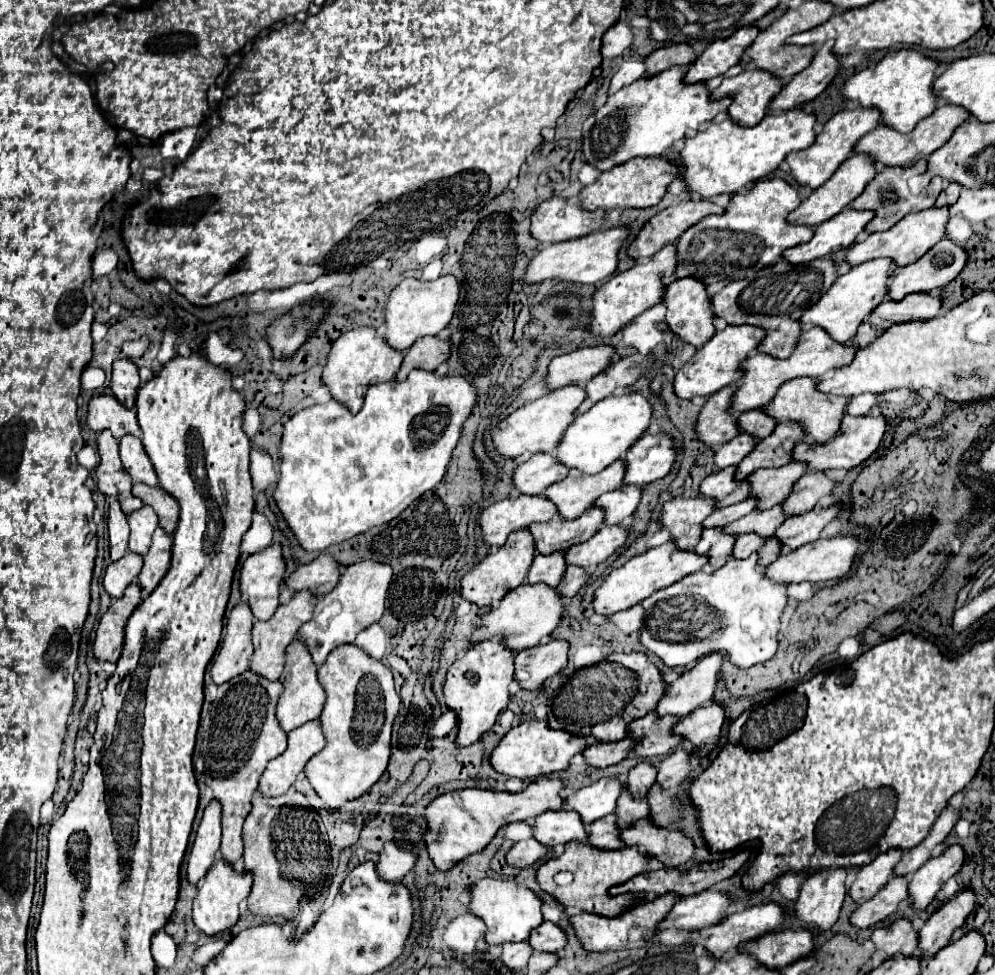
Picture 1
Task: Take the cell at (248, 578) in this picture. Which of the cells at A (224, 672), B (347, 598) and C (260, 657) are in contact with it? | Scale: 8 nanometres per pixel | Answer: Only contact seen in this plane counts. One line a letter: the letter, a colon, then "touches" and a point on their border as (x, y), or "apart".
A: touches (249, 607)
B: apart
C: touches (270, 616)

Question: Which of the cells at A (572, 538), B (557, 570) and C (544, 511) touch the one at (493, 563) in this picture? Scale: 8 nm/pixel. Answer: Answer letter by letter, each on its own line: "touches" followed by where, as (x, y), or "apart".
A: touches (533, 538)
B: touches (530, 565)
C: touches (510, 534)

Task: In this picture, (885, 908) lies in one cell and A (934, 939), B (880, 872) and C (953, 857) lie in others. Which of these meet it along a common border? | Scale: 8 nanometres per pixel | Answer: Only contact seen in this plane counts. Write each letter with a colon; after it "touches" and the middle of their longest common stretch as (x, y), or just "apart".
A: apart
B: touches (876, 892)
C: touches (908, 887)

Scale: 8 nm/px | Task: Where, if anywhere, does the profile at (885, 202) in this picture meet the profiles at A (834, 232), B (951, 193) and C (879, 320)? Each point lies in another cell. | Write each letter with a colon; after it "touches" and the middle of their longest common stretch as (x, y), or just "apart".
A: touches (865, 209)
B: touches (939, 193)
C: apart

